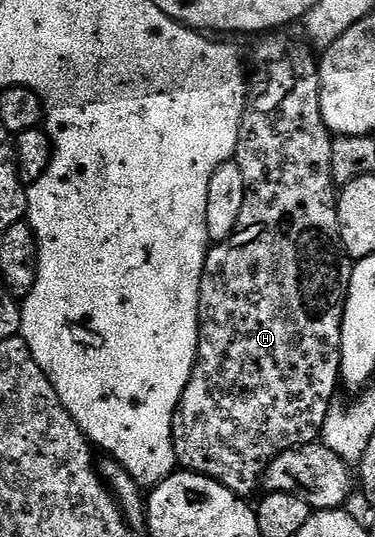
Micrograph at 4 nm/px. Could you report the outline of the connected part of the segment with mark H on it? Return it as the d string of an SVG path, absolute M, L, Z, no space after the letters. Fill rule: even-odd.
M274 32L263 37L263 42L254 50L254 74L252 70L248 78L250 99L247 101L246 111L242 114L238 147L234 153L240 173L244 175L244 208L240 212L234 235L211 245L206 255L198 297L198 358L194 361L192 376L184 388L182 399L178 402L178 413L174 415L174 452L177 461L181 465L183 462L187 471L205 474L207 478L224 484L239 496L250 496L250 493L260 486L272 458L295 450L297 446L309 446L319 441L322 425L335 401L334 393L340 390L342 373L340 336L346 293L350 287L352 260L342 249L342 237L338 231L336 187L330 175L332 135L320 112L319 59L313 54L315 51L309 41L301 37L293 38L286 33L290 32Z

